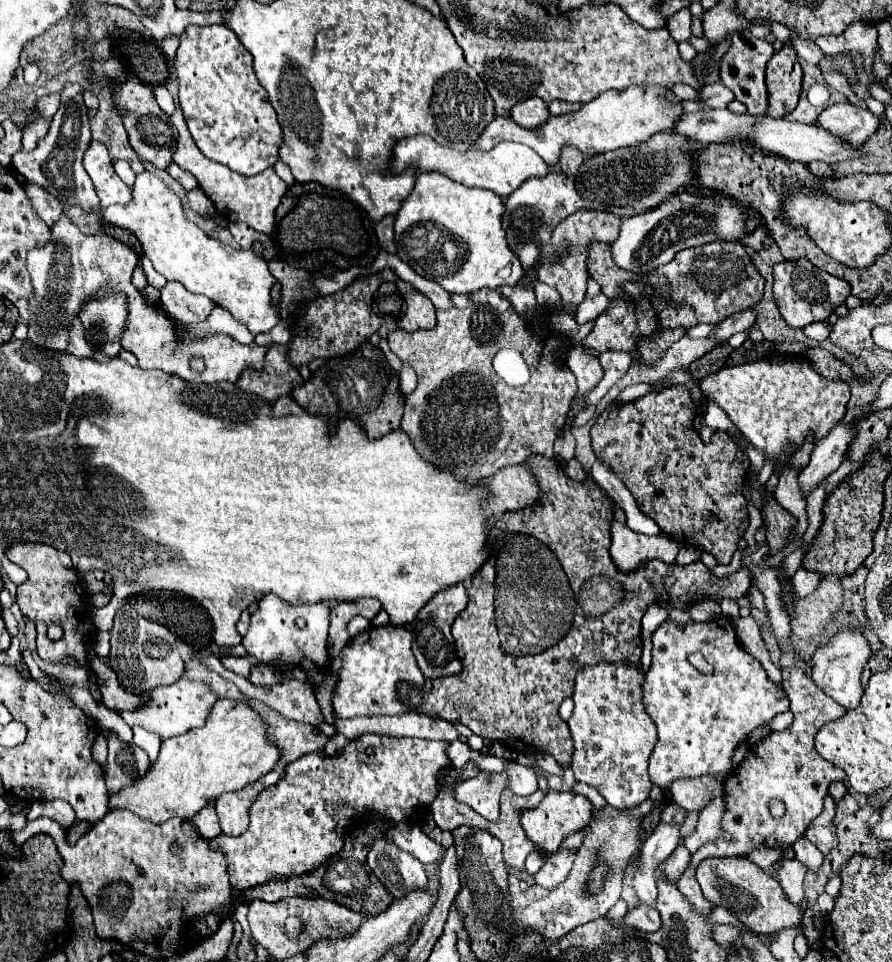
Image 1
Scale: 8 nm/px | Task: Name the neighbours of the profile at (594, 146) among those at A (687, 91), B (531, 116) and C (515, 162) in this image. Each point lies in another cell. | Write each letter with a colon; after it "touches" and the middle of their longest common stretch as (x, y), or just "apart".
A: touches (675, 94)
B: touches (526, 127)
C: touches (522, 144)

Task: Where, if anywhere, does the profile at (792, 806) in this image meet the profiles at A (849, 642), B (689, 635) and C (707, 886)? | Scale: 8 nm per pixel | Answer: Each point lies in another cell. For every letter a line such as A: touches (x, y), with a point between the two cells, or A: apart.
A: touches (827, 694)
B: touches (786, 696)
C: touches (699, 884)

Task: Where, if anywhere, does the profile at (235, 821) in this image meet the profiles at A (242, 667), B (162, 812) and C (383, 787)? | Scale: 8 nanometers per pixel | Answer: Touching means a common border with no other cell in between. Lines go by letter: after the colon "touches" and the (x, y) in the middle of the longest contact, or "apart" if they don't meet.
A: apart
B: touches (246, 783)
C: touches (250, 807)

